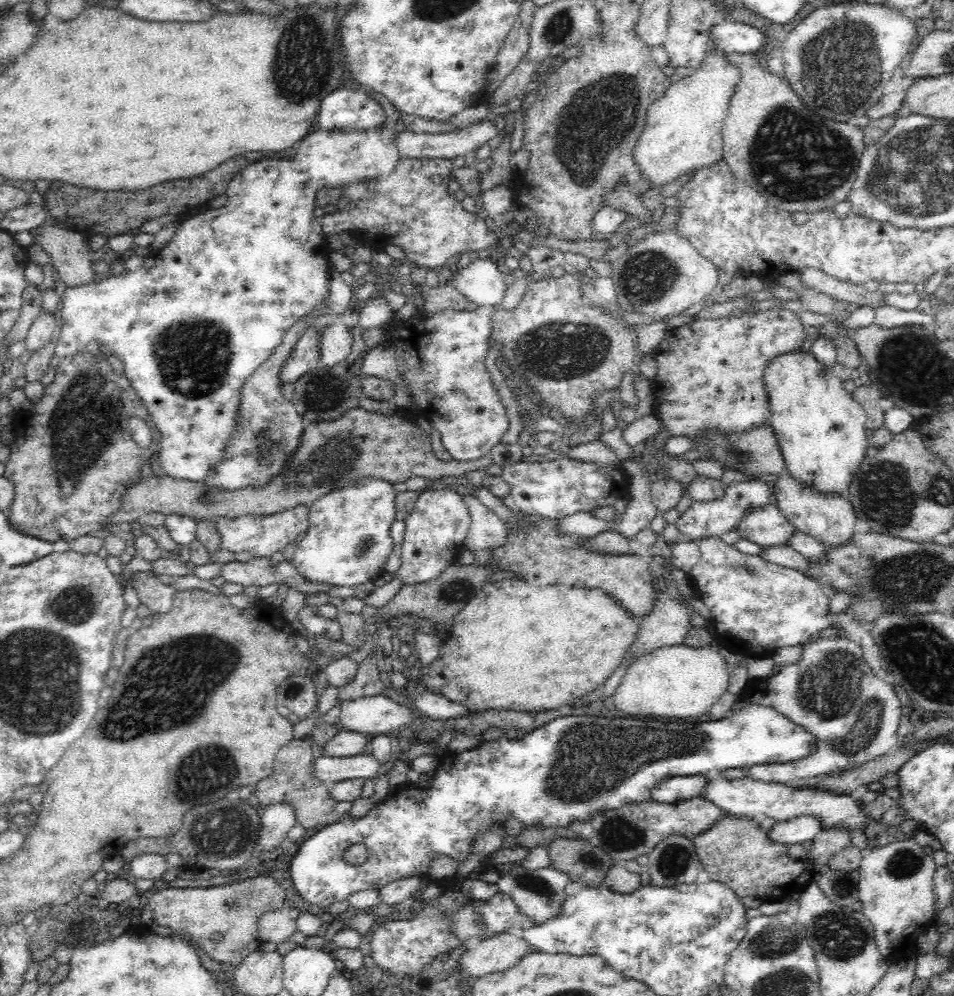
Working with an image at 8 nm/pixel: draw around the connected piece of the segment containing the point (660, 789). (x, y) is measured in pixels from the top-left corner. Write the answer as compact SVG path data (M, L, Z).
M702 774L663 778L654 783L650 798L656 802L670 804L700 797L705 789L706 779L708 778Z

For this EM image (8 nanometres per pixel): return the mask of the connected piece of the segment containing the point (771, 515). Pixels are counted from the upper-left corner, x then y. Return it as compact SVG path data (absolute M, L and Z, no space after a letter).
M774 504L758 506L740 518L737 531L741 538L764 546L786 546L794 534L794 525Z

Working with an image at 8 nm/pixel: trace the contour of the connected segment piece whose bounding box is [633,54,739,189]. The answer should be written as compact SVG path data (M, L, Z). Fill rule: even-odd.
M707 54L694 73L683 79L673 81L662 98L652 102L647 112L647 126L640 134L638 145L634 148L634 161L642 175L653 185L650 189L672 183L681 175L701 170L723 160L722 128L734 86L738 84L738 67L725 56L714 57Z

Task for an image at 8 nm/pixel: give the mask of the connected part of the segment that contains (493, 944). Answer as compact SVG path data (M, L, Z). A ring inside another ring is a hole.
M504 931L484 938L472 950L463 949L459 954L460 968L477 979L516 966L532 950L524 937Z

